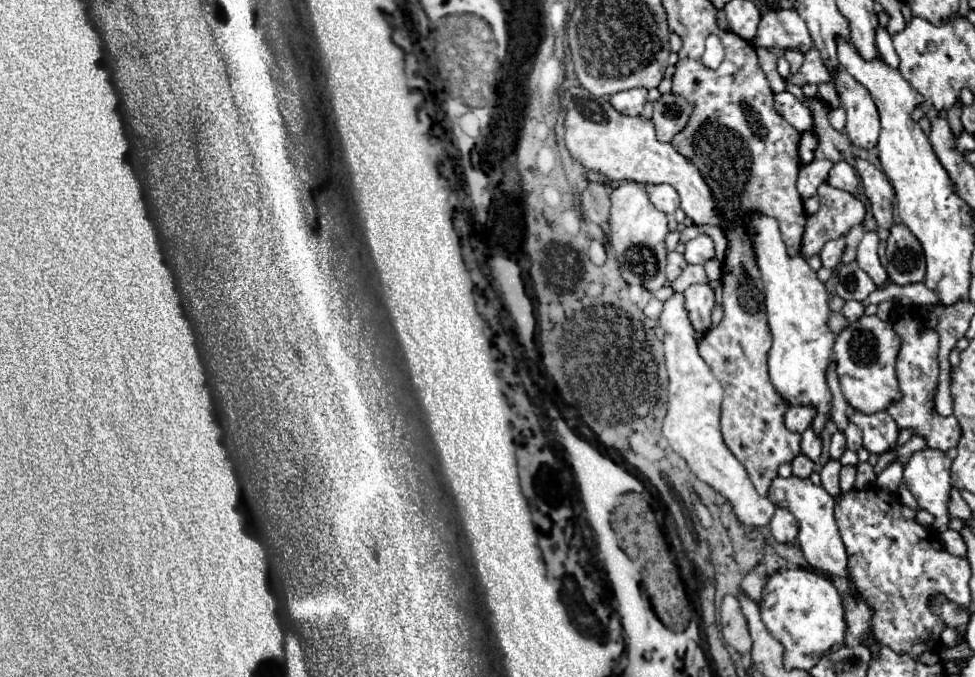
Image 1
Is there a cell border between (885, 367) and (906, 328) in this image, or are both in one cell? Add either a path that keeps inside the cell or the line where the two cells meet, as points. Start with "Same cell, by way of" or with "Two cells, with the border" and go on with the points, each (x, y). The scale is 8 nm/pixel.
Two cells, with the border (886, 410), (891, 404), (898, 402), (903, 397), (895, 368), (902, 340), (899, 334), (895, 332), (891, 321)

